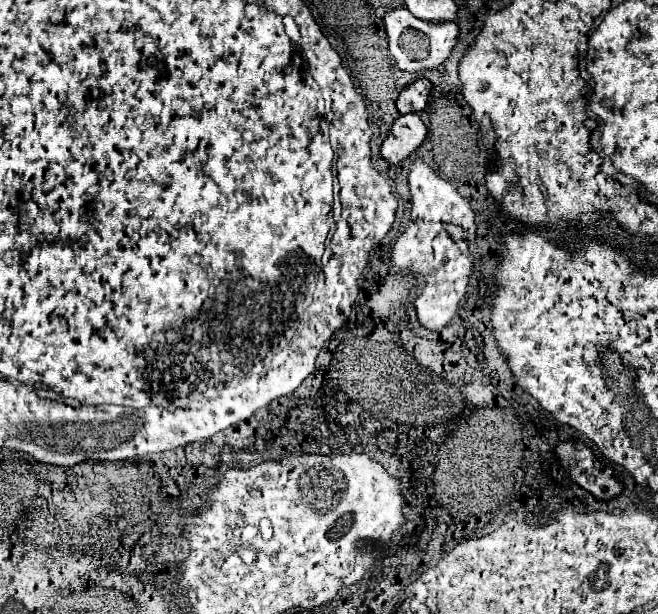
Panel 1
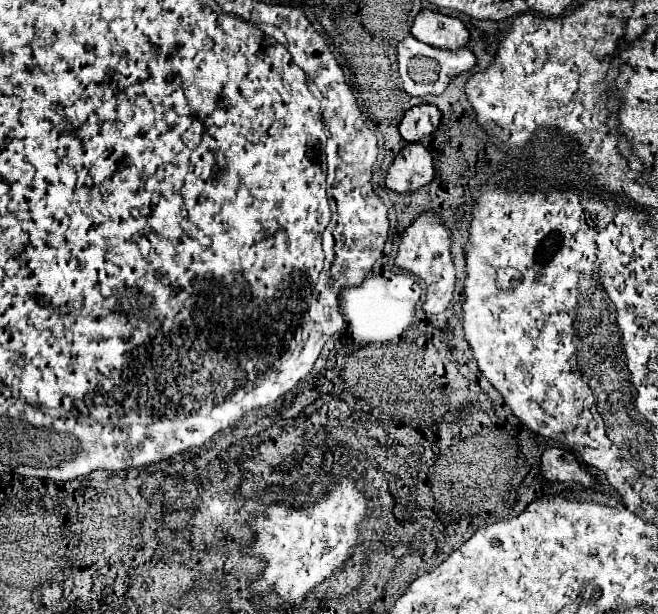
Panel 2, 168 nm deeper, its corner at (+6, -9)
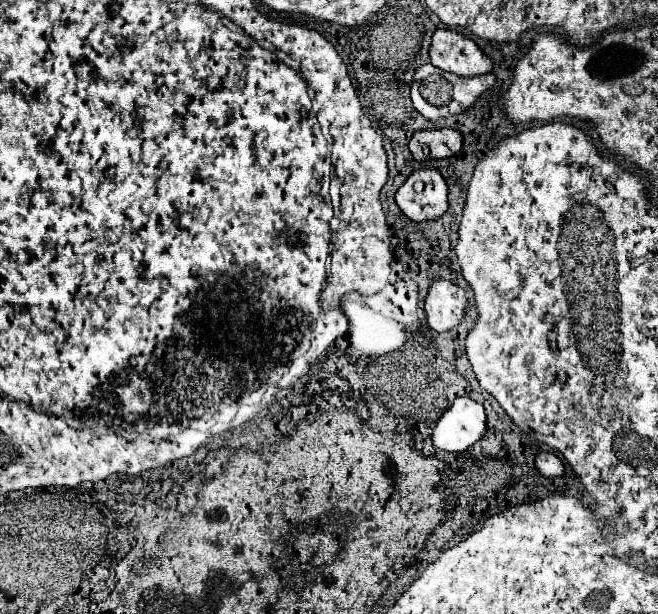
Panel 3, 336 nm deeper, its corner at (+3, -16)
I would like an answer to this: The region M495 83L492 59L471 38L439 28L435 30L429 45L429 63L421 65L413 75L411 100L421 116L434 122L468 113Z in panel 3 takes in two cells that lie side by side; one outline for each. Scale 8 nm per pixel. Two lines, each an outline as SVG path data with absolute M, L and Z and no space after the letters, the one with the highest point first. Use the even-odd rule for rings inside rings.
M445 28L435 30L432 36L429 63L463 78L493 73L492 59L471 38Z
M426 63L417 68L416 73L413 75L411 100L414 109L421 116L434 122L438 119L468 113L495 83L497 83L496 75L493 73L473 78L463 78L450 72L443 72L432 63Z

